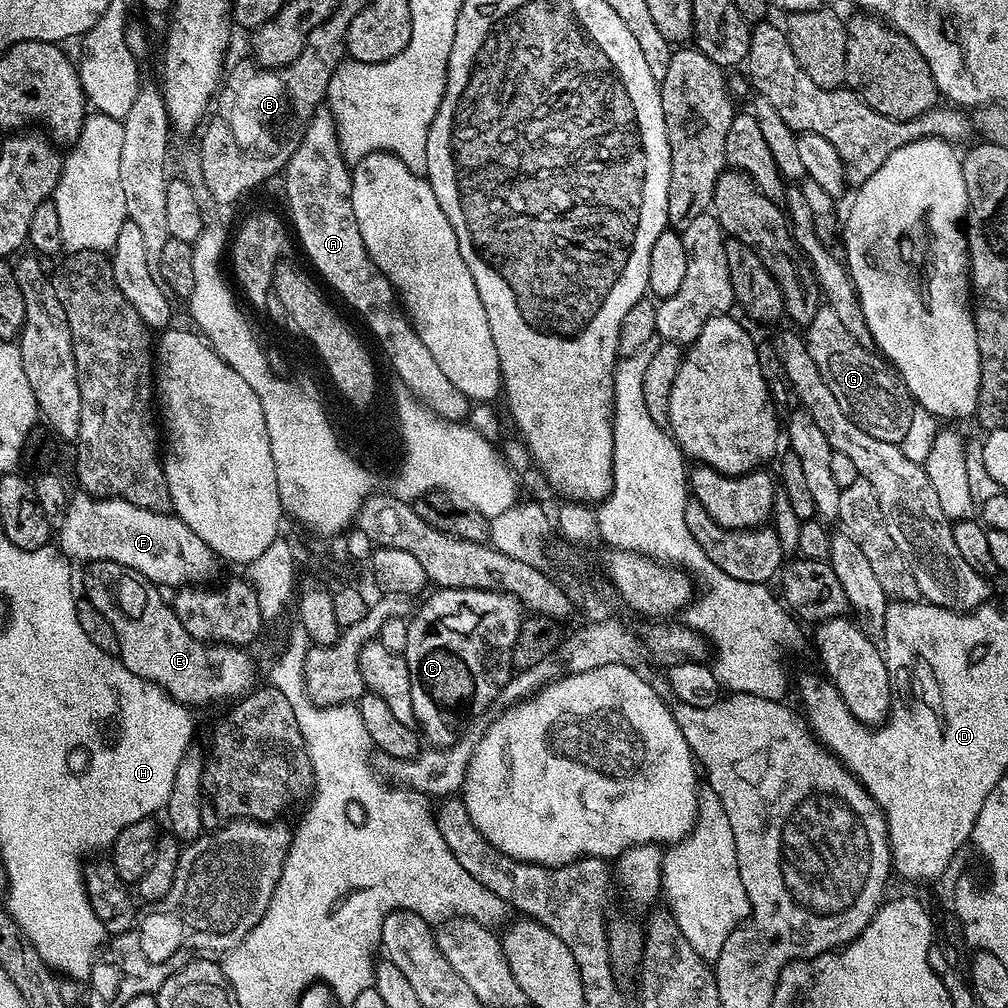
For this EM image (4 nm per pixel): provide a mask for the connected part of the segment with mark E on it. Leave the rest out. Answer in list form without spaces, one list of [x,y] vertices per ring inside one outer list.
[[[93,560],[84,572],[83,595],[114,626],[114,634],[118,634],[118,655],[120,660],[138,678],[159,684],[165,692],[174,697],[179,704],[195,706],[208,704],[211,700],[235,701],[252,691],[252,660],[243,647],[234,644],[210,644],[186,634],[186,626],[178,622],[176,612],[171,603],[164,600],[165,593],[152,581],[146,579],[138,570],[130,570],[130,566],[122,566],[113,560]]]

